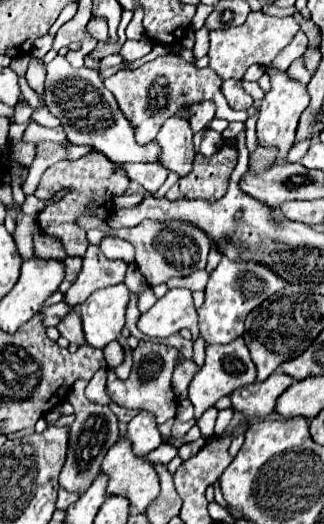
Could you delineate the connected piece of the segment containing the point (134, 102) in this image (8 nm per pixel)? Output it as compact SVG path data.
M175 54L159 56L153 62L139 66L137 70L121 70L121 72L105 78L105 86L113 92L123 116L133 124L135 140L141 146L155 140L155 134L159 132L159 128L163 126L163 122L167 118L181 116L181 118L189 120L189 108L203 100L217 102L217 116L225 118L228 122L245 122L257 110L256 103L247 110L231 110L219 88L221 78L211 68L197 68Z

